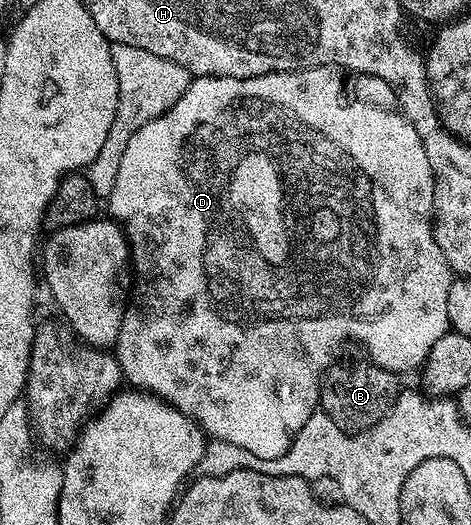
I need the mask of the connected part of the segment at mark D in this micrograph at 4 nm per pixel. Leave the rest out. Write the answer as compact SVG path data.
M307 66L305 70L279 70L276 74L265 74L255 78L200 78L195 77L190 86L156 120L148 120L144 128L140 128L128 140L128 148L124 148L124 156L120 156L120 172L116 172L116 188L112 188L112 196L108 199L109 217L122 227L126 234L126 240L130 243L130 260L132 263L132 289L126 304L124 320L120 324L116 353L118 363L122 369L123 379L131 387L155 394L163 398L169 406L174 406L180 412L189 414L197 422L198 426L211 439L228 444L236 444L236 448L244 448L244 452L252 452L252 456L261 458L275 458L280 456L287 448L295 434L308 422L308 416L312 416L319 409L320 395L322 393L322 376L330 369L334 353L342 346L345 338L355 338L366 349L365 357L373 365L391 370L396 376L402 376L405 370L417 371L430 354L432 344L440 340L451 329L448 318L448 290L452 281L452 271L448 260L444 260L444 252L440 252L440 244L436 244L436 236L432 225L434 212L434 173L428 164L428 155L424 152L424 144L420 144L420 136L416 136L416 128L397 109L385 110L382 106L373 106L370 102L357 102L346 95L346 86L342 83L343 75L333 66Z

